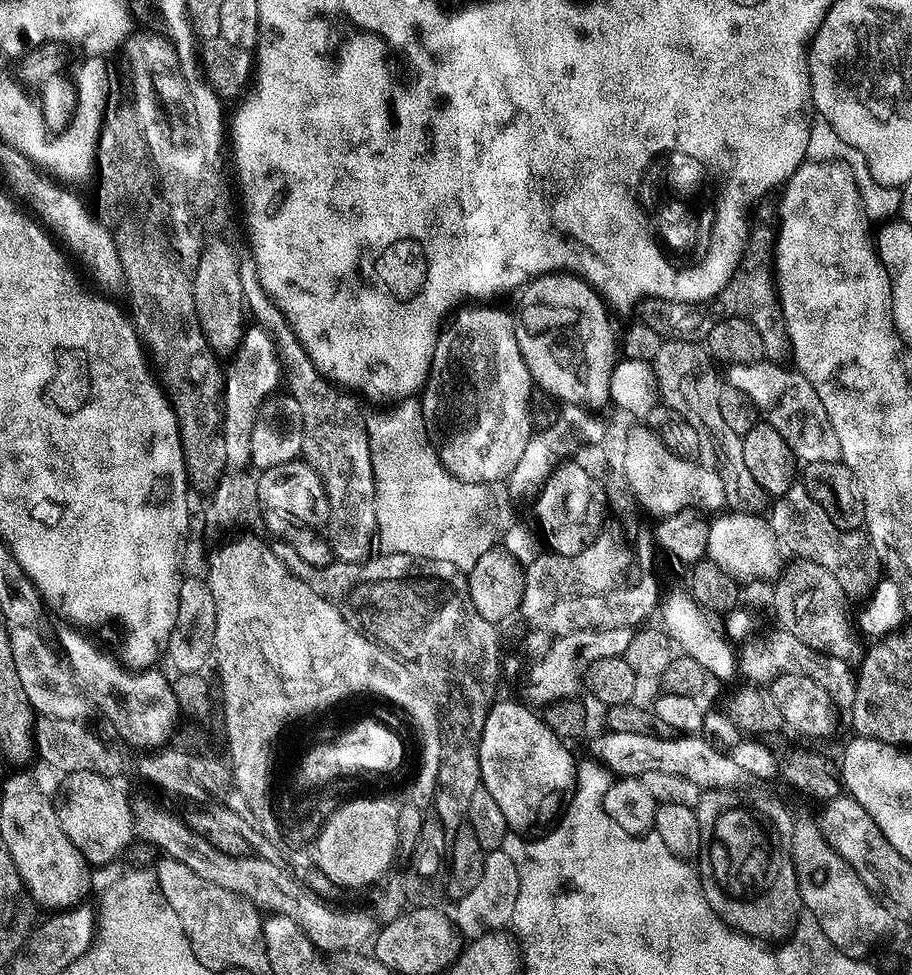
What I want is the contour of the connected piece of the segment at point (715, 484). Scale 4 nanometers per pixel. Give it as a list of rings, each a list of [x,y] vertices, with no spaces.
[[[647,426],[636,428],[624,444],[622,467],[634,494],[640,500],[641,509],[655,518],[672,516],[672,508],[679,512],[685,510],[703,510],[707,504],[725,507],[724,487],[719,471],[703,468],[692,458],[678,456],[671,452],[660,437]]]

